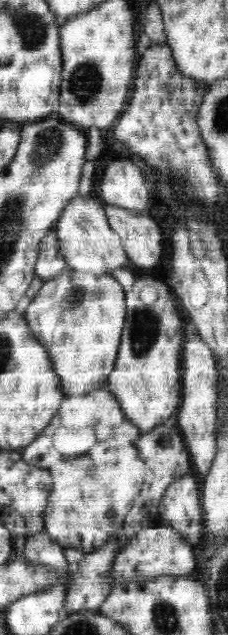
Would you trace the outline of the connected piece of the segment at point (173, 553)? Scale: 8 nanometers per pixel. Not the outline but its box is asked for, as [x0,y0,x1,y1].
[110,522,196,588]

